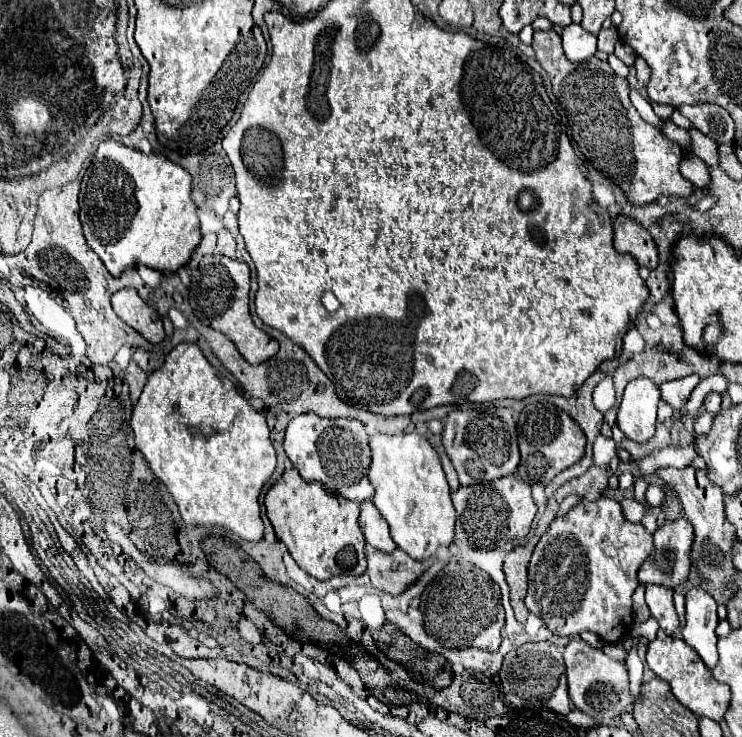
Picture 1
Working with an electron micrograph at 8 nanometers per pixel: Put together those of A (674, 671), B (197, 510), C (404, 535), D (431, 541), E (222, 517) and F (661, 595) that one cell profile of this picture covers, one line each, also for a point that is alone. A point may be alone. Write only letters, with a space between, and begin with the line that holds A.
A
B E
C D
F

